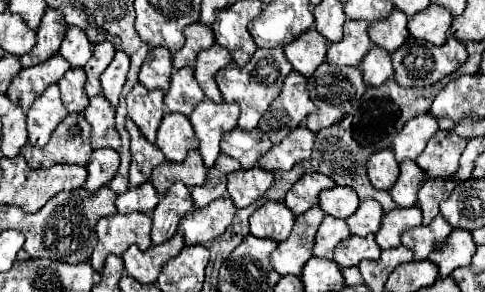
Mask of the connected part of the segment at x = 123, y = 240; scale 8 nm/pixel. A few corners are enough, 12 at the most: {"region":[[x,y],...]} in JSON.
{"region":[[115,213],[99,219],[91,255],[103,271],[109,253],[151,247],[151,217]]}

